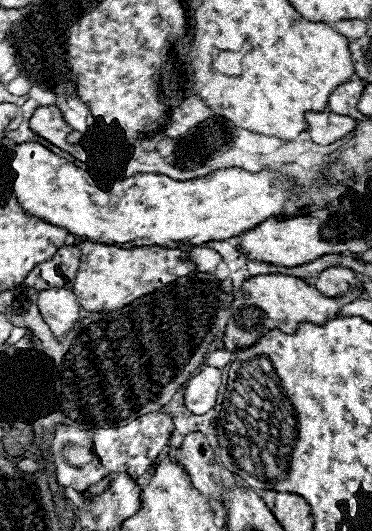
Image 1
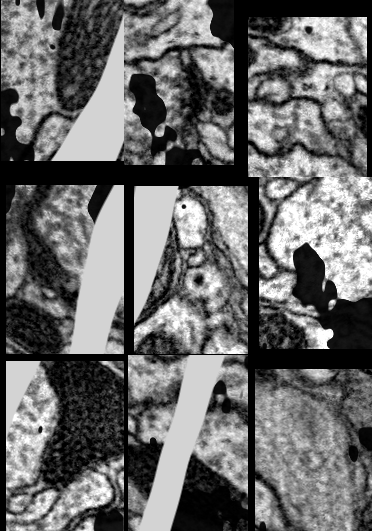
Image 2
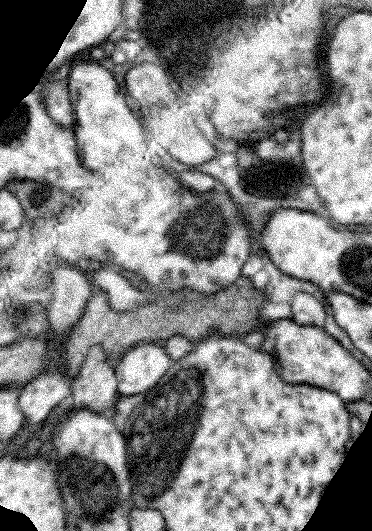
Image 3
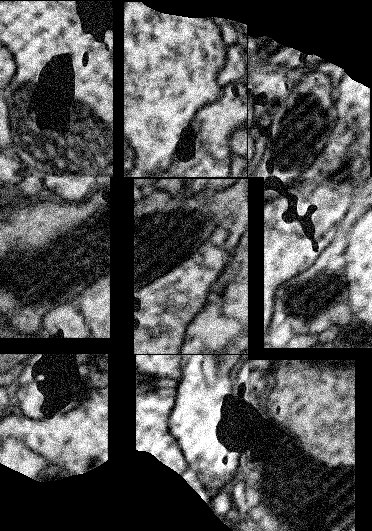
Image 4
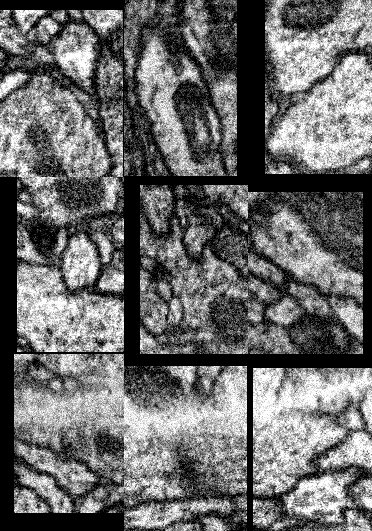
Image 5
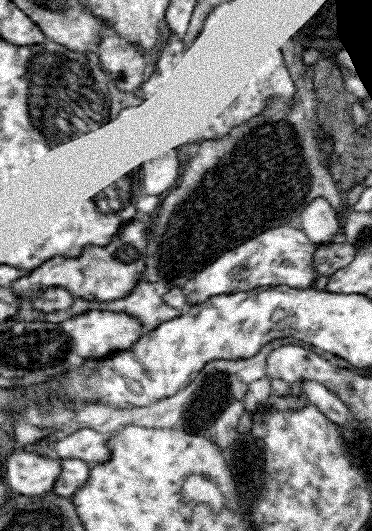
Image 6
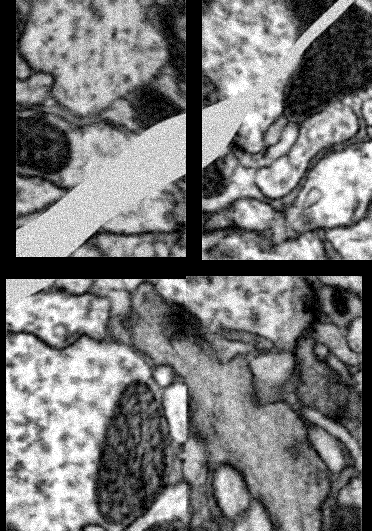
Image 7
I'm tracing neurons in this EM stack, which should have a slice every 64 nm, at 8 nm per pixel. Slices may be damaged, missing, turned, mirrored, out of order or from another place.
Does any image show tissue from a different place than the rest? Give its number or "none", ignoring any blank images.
5

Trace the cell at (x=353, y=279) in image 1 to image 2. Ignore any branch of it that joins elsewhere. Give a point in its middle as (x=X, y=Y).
(x=277, y=89)

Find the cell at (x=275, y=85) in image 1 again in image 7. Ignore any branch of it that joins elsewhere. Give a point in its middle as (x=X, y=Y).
(x=97, y=28)

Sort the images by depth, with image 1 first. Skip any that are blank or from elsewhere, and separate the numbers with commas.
1, 6, 4, 2, 7, 3

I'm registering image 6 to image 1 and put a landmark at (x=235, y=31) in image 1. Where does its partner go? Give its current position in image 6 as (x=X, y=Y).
(x=202, y=524)

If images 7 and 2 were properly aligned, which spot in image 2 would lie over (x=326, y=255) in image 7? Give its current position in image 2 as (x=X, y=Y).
(x=187, y=74)

